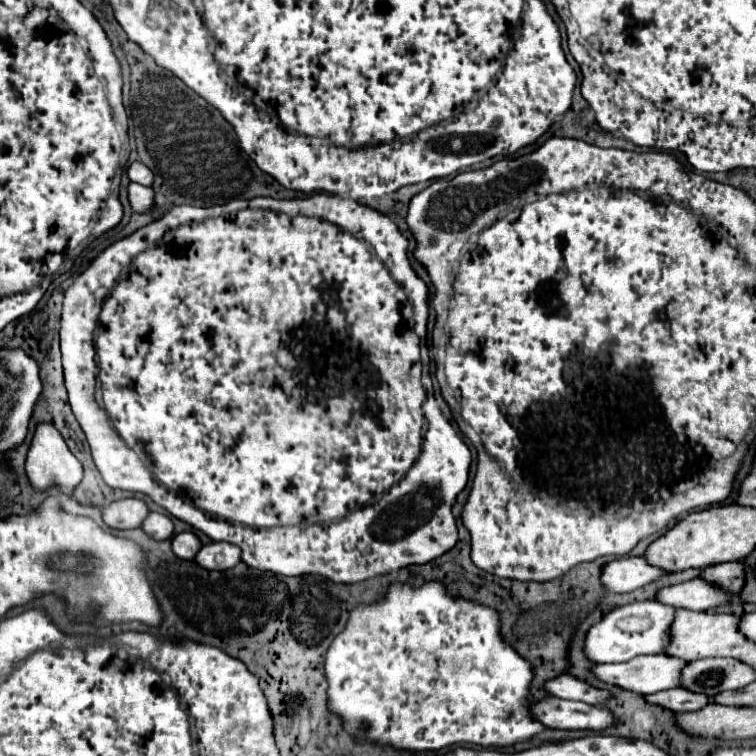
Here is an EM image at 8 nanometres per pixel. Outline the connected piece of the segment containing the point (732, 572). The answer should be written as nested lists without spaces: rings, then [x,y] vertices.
[[[720,563],[706,567],[700,573],[700,579],[720,585],[726,593],[740,593],[744,585],[744,565],[742,563]]]

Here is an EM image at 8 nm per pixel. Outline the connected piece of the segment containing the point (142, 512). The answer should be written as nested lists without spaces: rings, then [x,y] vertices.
[[[134,497],[114,501],[102,509],[102,521],[112,529],[136,529],[146,515],[146,503]]]

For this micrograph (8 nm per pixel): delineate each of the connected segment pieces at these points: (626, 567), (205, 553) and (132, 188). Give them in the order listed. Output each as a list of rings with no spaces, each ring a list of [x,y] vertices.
[[[622,557],[602,567],[600,583],[608,593],[628,593],[644,587],[650,581],[656,581],[662,575],[666,573],[648,567],[648,563],[644,563],[642,557]]]
[[[208,543],[196,553],[194,561],[208,571],[224,571],[240,561],[240,549],[228,543]]]
[[[128,183],[128,201],[132,211],[144,211],[152,207],[152,187],[144,187],[144,185],[136,185],[136,183]]]

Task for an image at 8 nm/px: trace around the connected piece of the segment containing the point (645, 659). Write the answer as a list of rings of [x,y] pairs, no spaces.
[[[660,653],[660,655],[640,655],[640,657],[634,657],[624,663],[598,663],[594,667],[590,667],[590,673],[606,685],[614,685],[624,691],[638,693],[638,695],[650,695],[650,693],[658,693],[658,691],[680,685],[680,669],[684,665],[686,665],[686,661]]]

